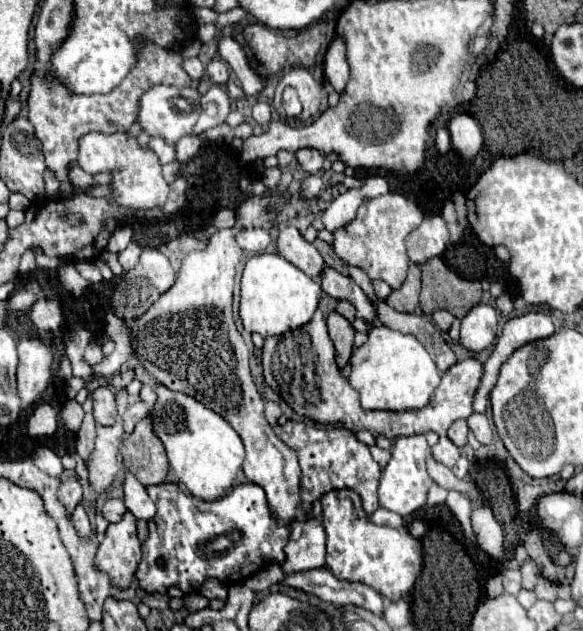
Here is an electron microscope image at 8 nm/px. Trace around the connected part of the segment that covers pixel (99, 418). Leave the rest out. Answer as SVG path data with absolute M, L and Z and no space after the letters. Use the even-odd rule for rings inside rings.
M101 385L93 391L93 417L99 425L113 425L117 417L115 393L109 385Z

